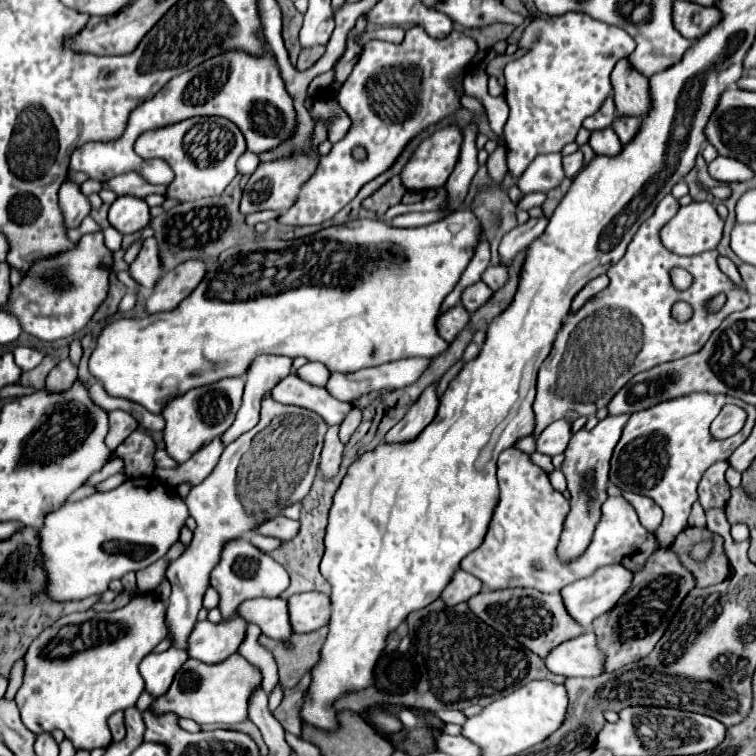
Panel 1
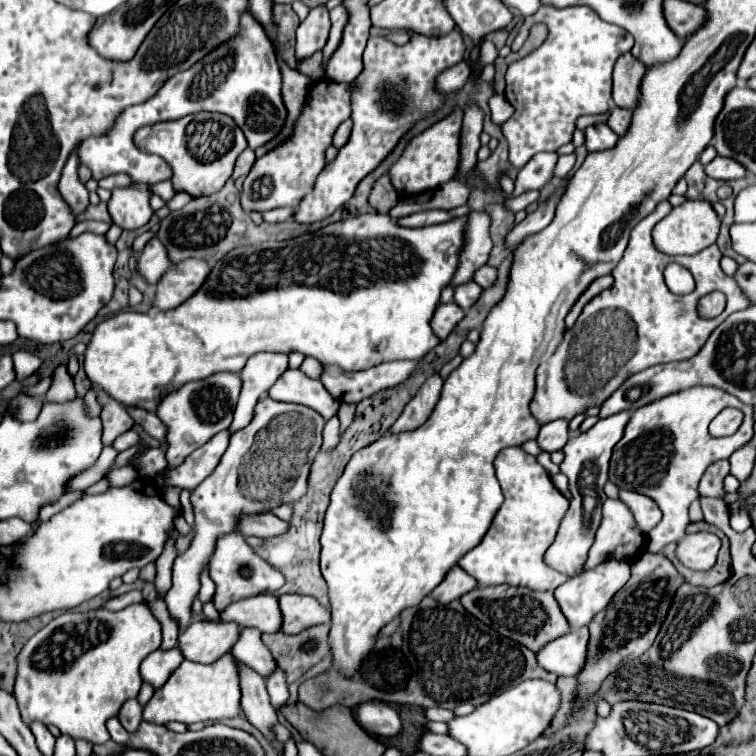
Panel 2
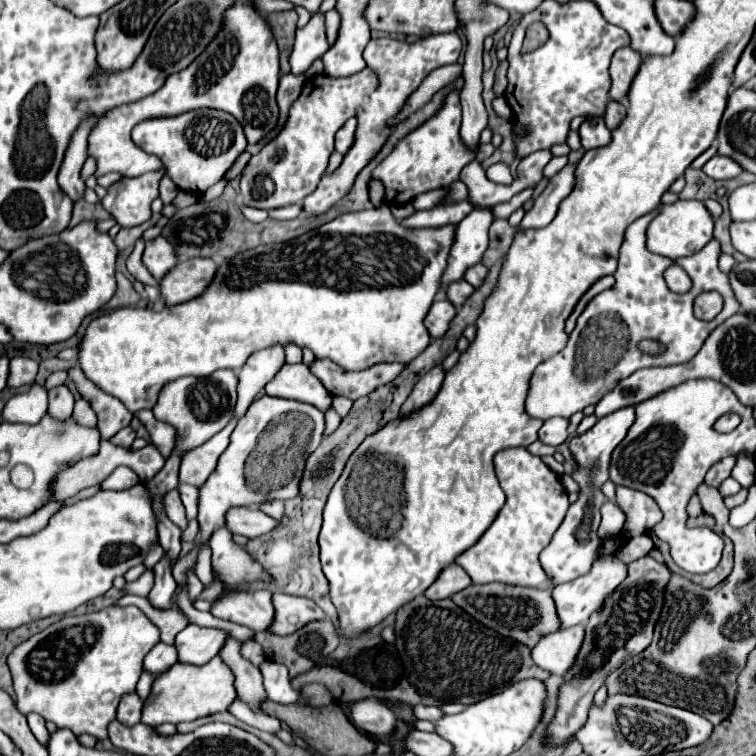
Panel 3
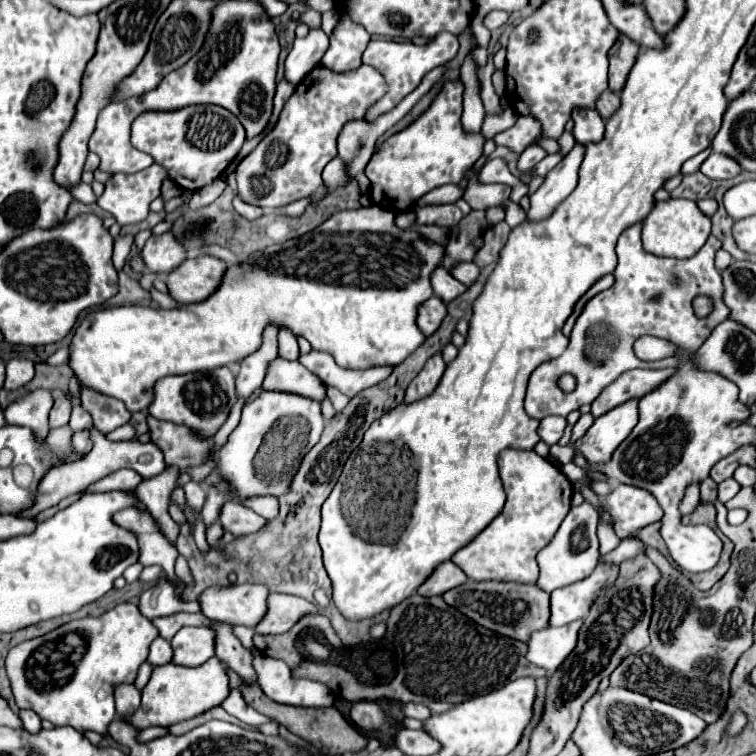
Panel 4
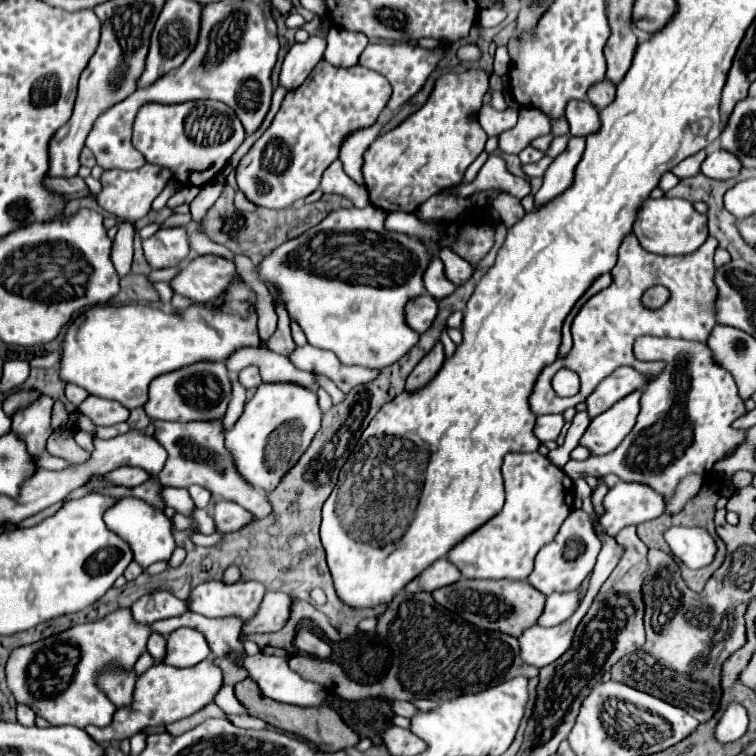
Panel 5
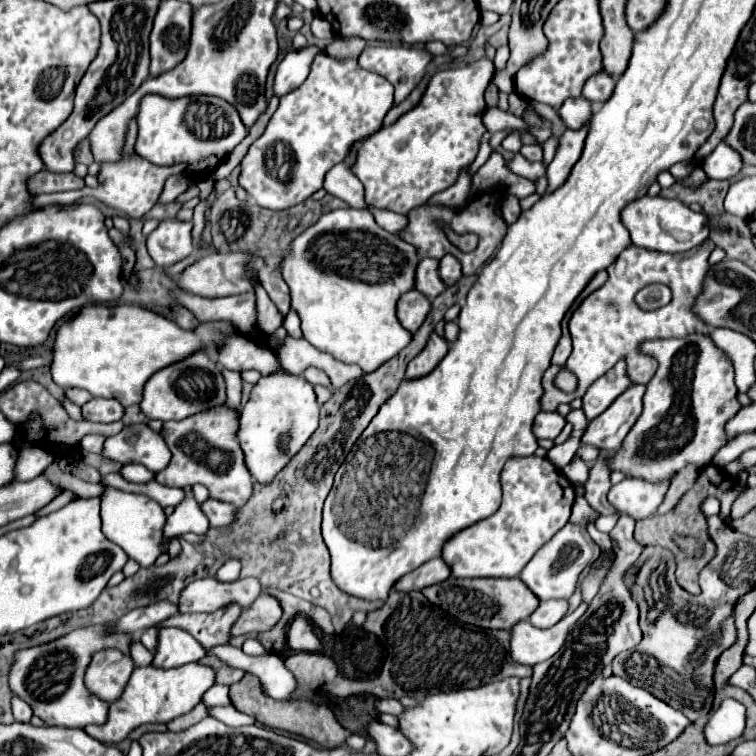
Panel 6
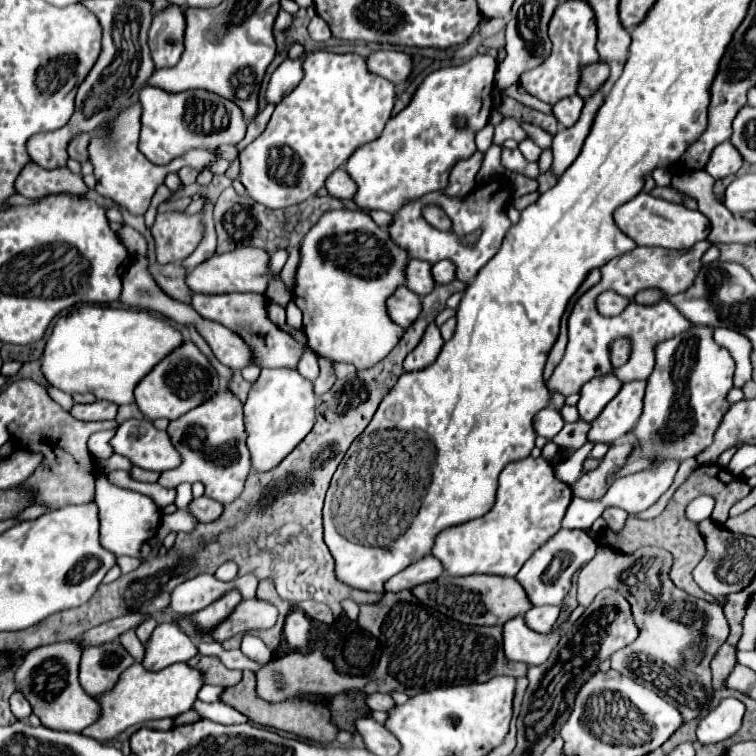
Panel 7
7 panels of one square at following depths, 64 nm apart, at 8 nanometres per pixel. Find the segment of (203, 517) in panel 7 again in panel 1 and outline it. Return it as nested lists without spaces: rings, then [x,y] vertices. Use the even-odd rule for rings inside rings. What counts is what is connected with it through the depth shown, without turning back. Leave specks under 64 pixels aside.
[[[276,516],[276,518],[268,520],[266,524],[258,526],[260,534],[272,536],[272,538],[280,538],[280,540],[292,540],[292,536],[296,536],[298,530],[300,530],[300,522],[290,520],[286,516]]]

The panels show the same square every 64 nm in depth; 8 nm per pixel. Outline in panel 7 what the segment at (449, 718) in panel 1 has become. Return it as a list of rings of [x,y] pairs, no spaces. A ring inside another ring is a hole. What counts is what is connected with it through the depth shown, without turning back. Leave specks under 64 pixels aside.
[[[370,694],[366,698],[366,704],[370,706],[370,710],[382,710],[382,712],[390,712],[396,706],[392,696],[388,694]]]

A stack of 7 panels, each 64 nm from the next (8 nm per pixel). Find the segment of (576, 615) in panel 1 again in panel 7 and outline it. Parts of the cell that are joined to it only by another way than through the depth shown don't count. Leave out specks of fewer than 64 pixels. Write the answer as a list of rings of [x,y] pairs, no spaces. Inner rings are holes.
[[[534,606],[524,614],[526,624],[536,632],[550,632],[560,614],[560,606]]]

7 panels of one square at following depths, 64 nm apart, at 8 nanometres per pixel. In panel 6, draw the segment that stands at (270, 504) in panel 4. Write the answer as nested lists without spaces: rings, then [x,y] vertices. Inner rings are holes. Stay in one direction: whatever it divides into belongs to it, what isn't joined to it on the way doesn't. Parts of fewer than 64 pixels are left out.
[[[226,406],[206,410],[202,414],[190,416],[182,422],[164,422],[162,436],[172,452],[168,468],[156,474],[156,482],[164,486],[186,488],[194,484],[204,484],[210,492],[210,498],[236,504],[242,508],[252,498],[252,478],[244,466],[244,454],[236,442],[238,416]]]

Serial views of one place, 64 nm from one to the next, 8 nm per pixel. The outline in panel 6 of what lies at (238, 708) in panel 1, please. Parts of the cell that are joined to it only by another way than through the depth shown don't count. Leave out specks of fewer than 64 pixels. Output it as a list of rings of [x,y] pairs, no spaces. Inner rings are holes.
[[[184,664],[178,668],[134,668],[128,688],[124,690],[122,698],[110,704],[108,722],[102,726],[86,726],[92,738],[104,744],[118,744],[122,742],[134,728],[142,724],[168,724],[170,720],[188,714],[202,702],[202,696],[216,684],[216,670],[206,664]]]

